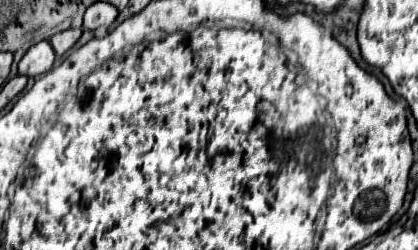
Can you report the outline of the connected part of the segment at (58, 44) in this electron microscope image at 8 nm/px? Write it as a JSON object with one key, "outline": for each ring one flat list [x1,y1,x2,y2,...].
{"outline":[[64,30,64,32,54,34,54,36,50,38,50,44,52,44,52,48,54,48,54,52,56,52,58,56,64,56,64,54,78,42,80,34,82,34,82,30]]}

